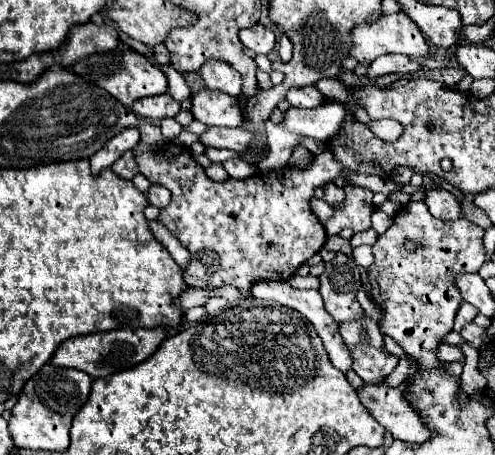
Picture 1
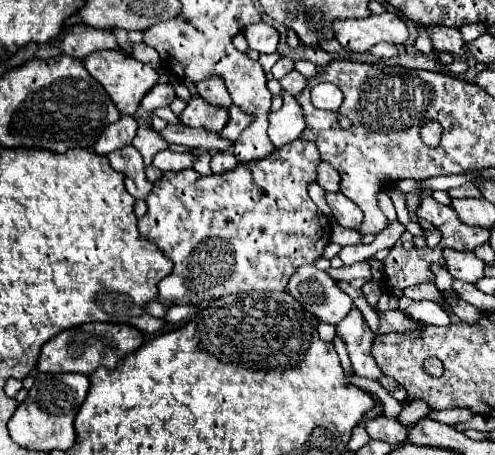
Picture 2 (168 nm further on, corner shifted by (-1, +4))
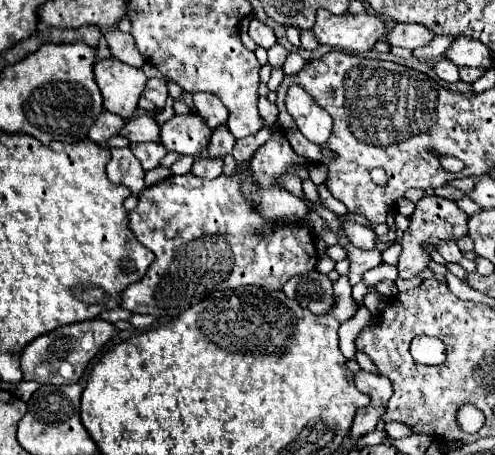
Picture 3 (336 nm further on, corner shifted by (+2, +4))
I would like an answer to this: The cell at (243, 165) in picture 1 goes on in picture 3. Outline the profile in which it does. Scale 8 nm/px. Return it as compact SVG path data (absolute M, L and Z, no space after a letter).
M198 157L194 161L192 173L202 177L202 179L216 179L218 175L222 175L222 167L224 161L222 159L210 159L210 157Z

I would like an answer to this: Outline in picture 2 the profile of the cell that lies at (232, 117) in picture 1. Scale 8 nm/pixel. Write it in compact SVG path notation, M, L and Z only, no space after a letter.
M195 97L187 103L183 113L179 113L179 121L187 127L219 133L227 123L227 115L229 115L229 111L223 111L219 107L211 107L209 103L203 103L203 99Z

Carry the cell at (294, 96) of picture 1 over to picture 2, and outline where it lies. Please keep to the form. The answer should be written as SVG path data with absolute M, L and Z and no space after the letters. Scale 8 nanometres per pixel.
M291 71L291 73L289 73L289 75L285 75L283 79L279 79L279 83L281 83L281 87L283 87L283 89L287 89L289 93L297 95L297 93L301 91L303 83L305 83L305 77L303 77L303 75L299 75L297 71Z

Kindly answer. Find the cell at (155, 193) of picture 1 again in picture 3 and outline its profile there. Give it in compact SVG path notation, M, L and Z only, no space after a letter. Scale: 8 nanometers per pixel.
M130 143L130 149L146 171L156 169L160 165L160 161L164 159L164 155L168 153L168 151L164 151L164 147L160 143Z

